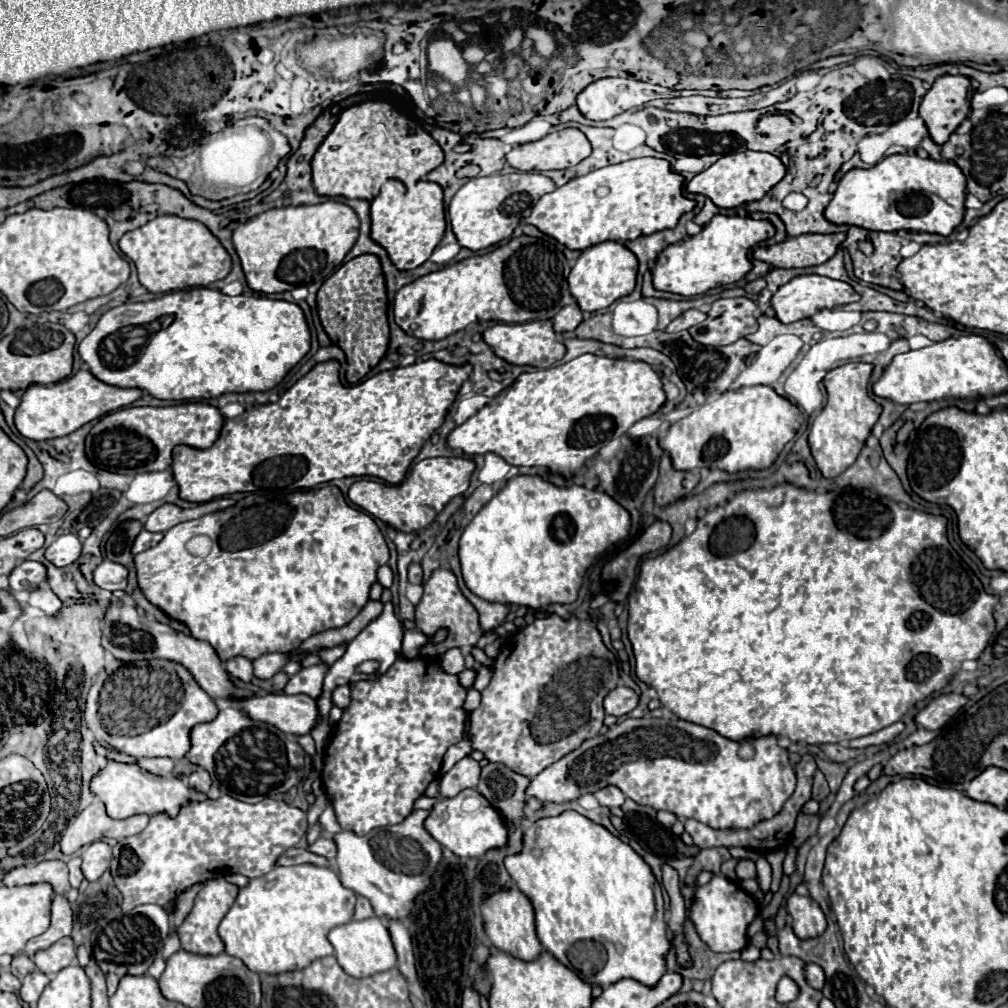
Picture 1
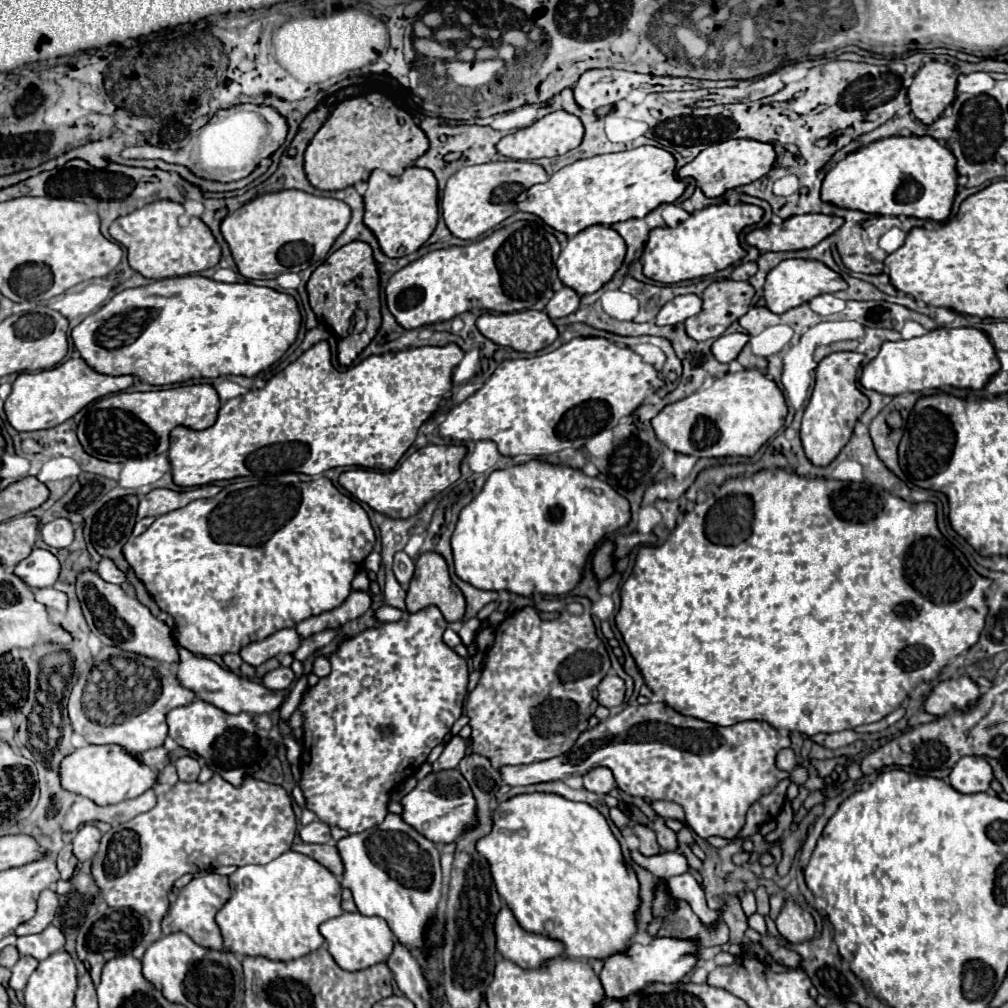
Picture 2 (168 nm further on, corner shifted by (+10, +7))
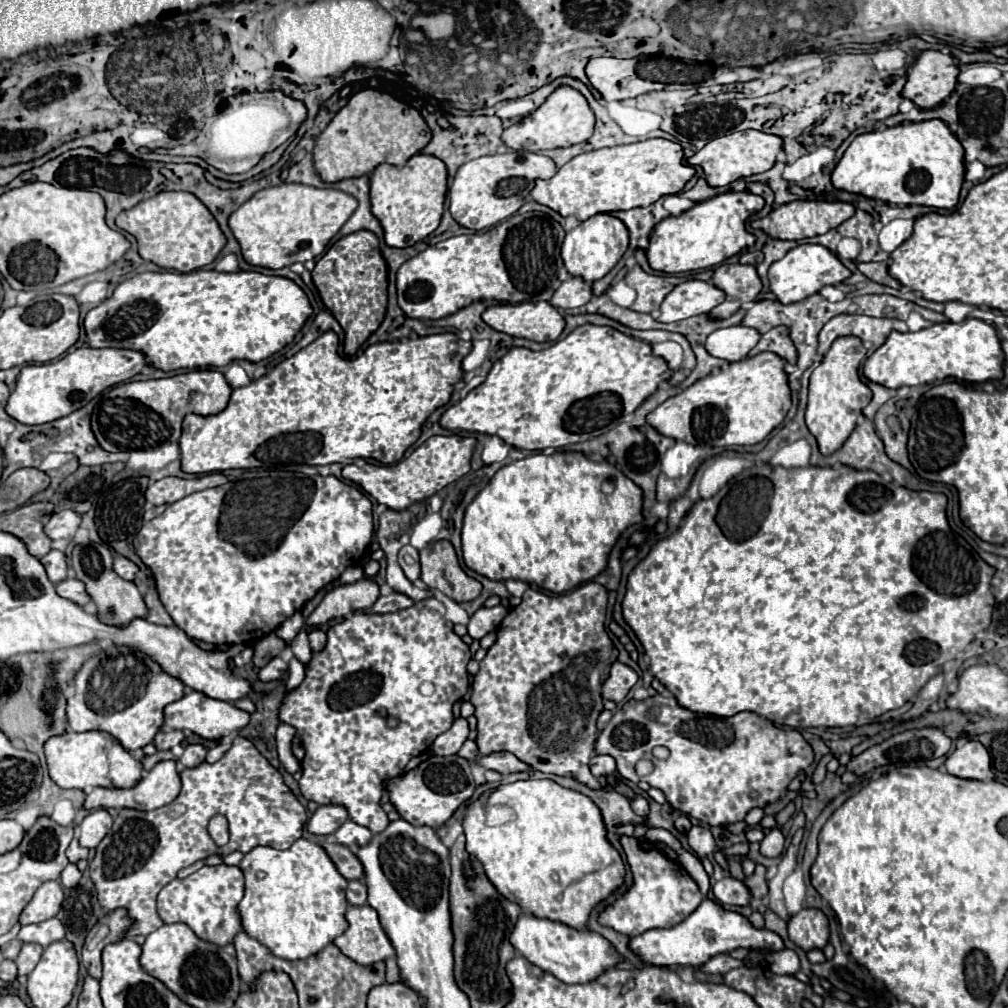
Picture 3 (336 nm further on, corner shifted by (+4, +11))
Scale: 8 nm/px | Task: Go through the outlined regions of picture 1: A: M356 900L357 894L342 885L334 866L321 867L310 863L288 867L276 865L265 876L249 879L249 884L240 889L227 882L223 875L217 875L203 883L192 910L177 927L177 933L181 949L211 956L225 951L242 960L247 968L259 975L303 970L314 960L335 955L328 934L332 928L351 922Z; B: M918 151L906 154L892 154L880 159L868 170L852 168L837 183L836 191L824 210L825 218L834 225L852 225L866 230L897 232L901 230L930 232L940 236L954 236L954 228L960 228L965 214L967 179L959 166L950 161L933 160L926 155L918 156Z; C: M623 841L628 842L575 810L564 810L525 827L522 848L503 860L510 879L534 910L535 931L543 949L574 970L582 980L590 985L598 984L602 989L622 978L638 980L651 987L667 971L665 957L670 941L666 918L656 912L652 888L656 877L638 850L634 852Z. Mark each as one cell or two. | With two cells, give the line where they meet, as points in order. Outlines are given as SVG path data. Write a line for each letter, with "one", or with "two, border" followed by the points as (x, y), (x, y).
A: two, border (239, 889), (217, 928), (217, 933), (223, 942), (225, 950)
B: one
C: one

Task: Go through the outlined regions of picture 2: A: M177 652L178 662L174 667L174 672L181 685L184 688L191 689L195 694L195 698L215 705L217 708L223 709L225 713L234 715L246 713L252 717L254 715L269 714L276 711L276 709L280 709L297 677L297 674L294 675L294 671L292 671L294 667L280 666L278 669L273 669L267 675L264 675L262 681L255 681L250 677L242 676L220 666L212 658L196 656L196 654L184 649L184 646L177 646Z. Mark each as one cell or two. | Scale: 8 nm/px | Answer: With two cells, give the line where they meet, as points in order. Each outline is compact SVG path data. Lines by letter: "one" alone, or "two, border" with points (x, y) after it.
A: two, border (262, 681), (265, 686), (273, 690), (290, 688)

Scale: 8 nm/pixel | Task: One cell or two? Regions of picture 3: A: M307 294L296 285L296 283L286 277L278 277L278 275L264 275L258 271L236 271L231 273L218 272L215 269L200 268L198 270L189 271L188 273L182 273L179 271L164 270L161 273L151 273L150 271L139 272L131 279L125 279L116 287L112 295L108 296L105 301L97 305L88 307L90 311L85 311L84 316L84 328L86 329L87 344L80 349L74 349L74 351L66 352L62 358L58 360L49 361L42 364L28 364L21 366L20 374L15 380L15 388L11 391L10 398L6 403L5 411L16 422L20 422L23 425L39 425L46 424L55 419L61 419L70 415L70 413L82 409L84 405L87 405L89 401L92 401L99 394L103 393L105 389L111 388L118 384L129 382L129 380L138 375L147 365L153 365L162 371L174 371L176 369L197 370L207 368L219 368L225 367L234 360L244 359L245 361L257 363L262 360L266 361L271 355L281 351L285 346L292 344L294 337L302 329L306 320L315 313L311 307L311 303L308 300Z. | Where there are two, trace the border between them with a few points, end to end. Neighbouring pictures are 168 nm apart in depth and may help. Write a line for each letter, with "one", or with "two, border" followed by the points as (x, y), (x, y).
A: two, border (88, 345), (92, 347), (118, 347), (139, 350), (147, 362)

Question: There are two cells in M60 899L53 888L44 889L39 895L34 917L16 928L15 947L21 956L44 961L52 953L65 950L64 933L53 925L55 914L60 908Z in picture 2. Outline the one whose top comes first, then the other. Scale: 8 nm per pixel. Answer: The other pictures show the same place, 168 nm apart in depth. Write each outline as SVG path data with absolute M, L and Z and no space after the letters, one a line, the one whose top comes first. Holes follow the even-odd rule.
M53 888L44 889L39 895L37 911L34 917L16 928L15 934L17 938L42 933L46 927L53 924L55 914L60 908L60 899L60 896L57 895Z
M50 924L42 933L17 938L15 947L21 956L30 956L36 961L44 961L52 953L65 950L65 936L61 929Z

